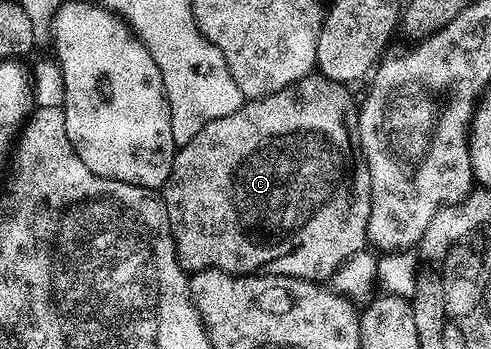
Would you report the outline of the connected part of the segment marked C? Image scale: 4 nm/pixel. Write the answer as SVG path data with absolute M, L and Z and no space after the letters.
M312 73L294 83L292 87L281 89L277 93L269 93L260 99L247 99L241 105L241 109L237 109L237 113L229 113L229 117L219 117L217 121L211 121L209 125L205 125L205 129L201 129L201 133L197 133L197 137L193 137L193 141L176 150L173 169L161 188L161 198L169 213L175 252L184 271L194 273L217 269L230 275L262 273L327 281L327 278L330 280L343 264L368 246L367 230L371 211L370 173L362 146L357 142L360 104L351 96L351 91L350 86Z

